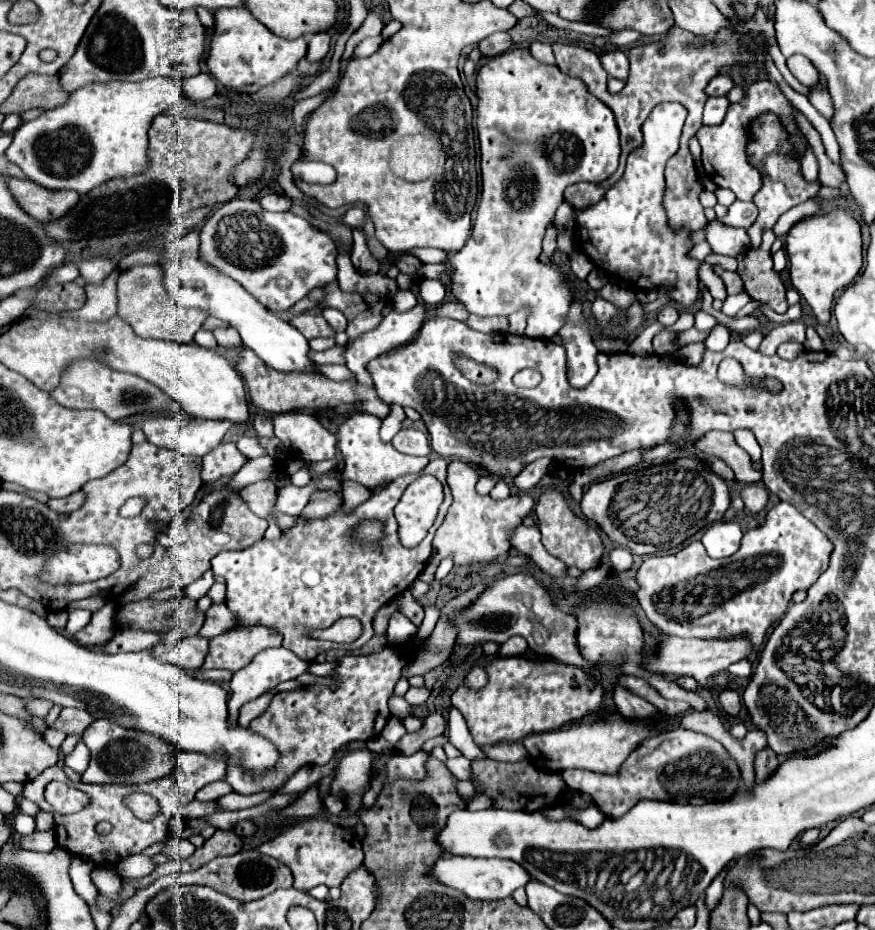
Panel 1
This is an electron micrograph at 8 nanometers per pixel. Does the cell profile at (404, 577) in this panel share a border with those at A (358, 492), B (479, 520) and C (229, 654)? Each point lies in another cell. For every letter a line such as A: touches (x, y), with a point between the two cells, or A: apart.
A: touches (356, 504)
B: touches (446, 512)
C: touches (266, 627)

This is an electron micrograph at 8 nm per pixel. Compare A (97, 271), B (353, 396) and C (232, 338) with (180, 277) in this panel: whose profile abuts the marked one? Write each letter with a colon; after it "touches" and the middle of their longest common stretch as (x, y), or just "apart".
A: apart
B: touches (274, 368)
C: touches (237, 332)

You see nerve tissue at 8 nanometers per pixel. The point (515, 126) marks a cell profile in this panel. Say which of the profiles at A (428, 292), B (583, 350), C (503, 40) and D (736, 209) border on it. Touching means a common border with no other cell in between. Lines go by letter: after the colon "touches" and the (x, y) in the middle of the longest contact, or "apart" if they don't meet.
A: touches (430, 278)
B: touches (567, 313)
C: touches (500, 54)
D: apart

